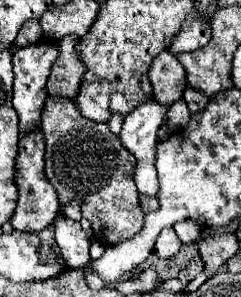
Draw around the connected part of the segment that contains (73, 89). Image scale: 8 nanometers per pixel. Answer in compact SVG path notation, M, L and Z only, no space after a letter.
M67 35L59 41L59 57L53 63L47 81L49 95L61 95L67 99L73 99L73 95L77 95L77 87L81 83L81 75L85 73L85 67L81 67L77 55L73 55L75 45L77 45L75 35Z

